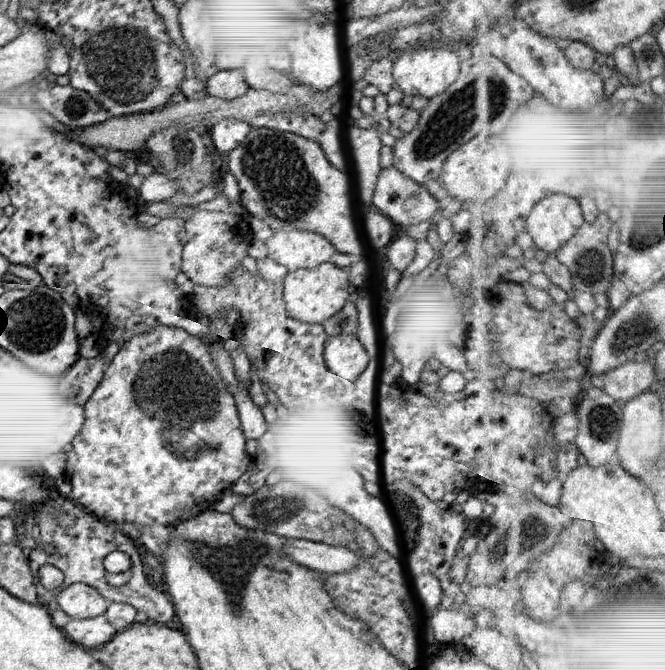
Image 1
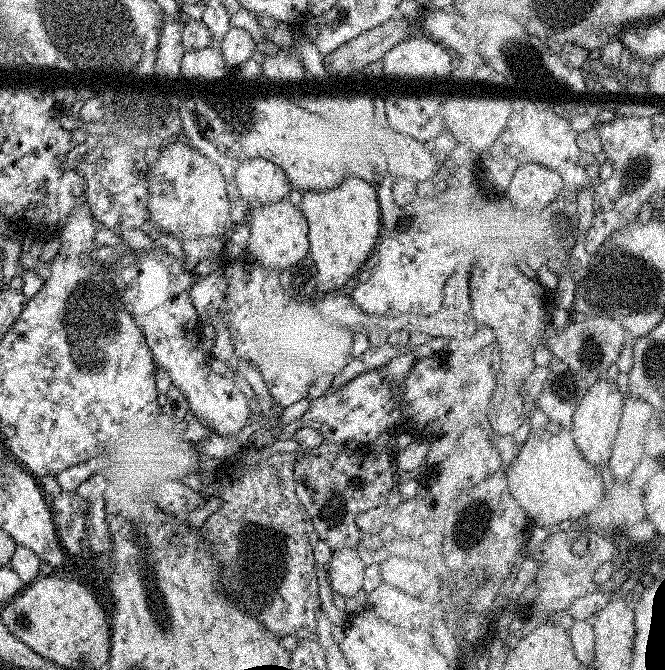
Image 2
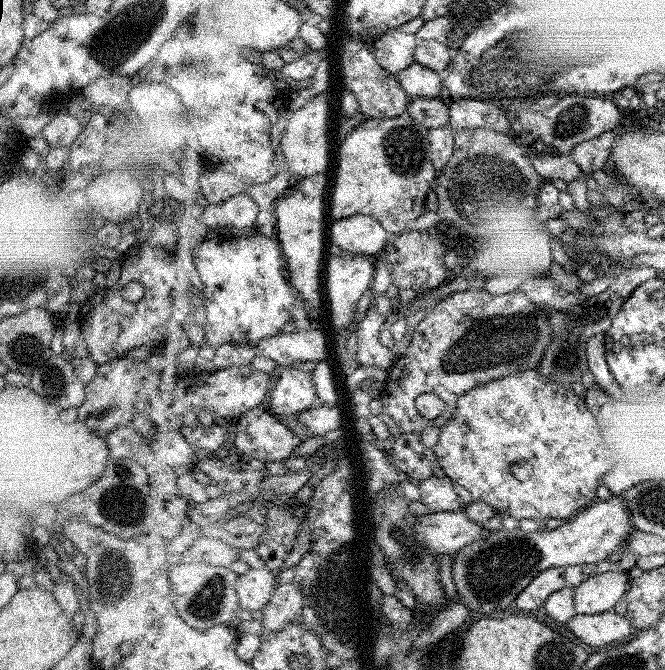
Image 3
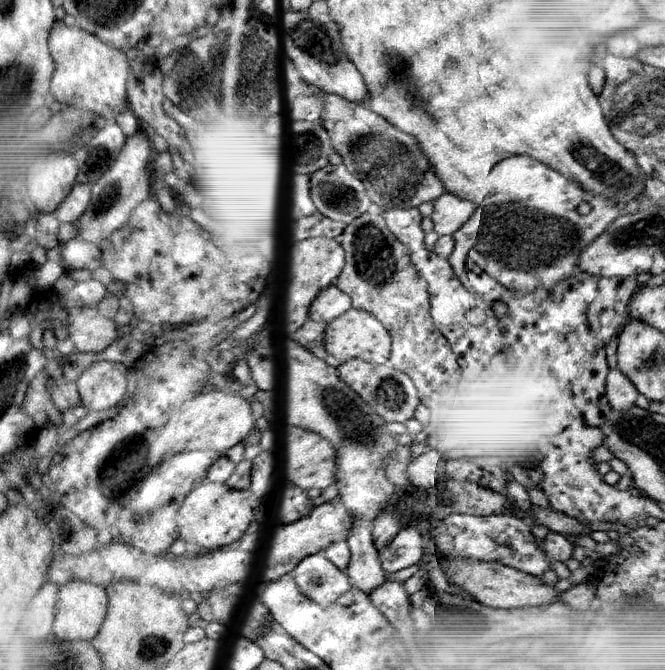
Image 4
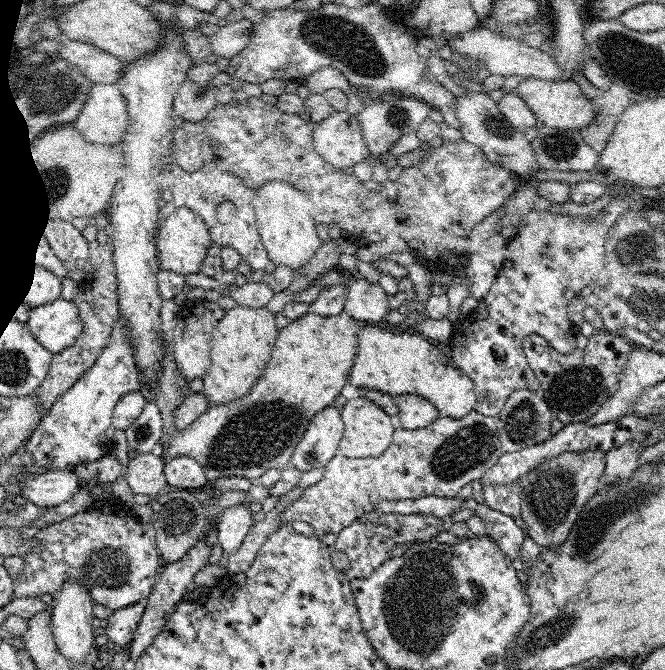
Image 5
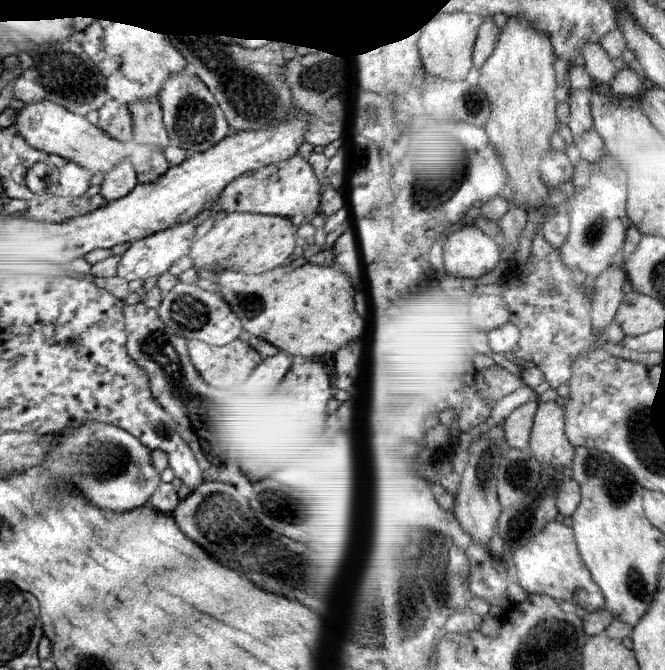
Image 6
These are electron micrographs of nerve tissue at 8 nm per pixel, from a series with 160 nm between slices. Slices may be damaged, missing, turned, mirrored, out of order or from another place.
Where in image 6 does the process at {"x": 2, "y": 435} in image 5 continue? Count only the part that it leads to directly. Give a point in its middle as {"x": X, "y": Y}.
{"x": 248, "y": 82}

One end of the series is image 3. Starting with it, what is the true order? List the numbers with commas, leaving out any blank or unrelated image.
3, 2, 1, 5, 4, 6

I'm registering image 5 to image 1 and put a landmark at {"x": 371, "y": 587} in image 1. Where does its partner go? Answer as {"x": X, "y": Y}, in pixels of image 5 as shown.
{"x": 647, "y": 465}

